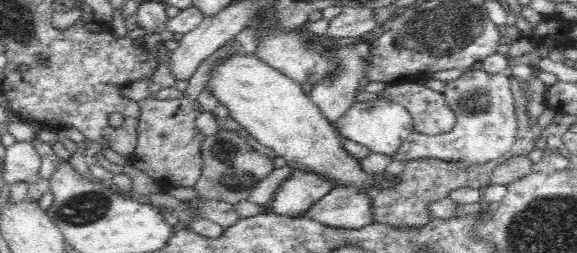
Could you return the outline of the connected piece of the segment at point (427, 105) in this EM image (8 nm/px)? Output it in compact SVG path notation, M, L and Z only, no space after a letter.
M424 81L387 86L379 98L401 104L412 117L413 131L429 136L450 132L456 117L443 93L429 89Z

